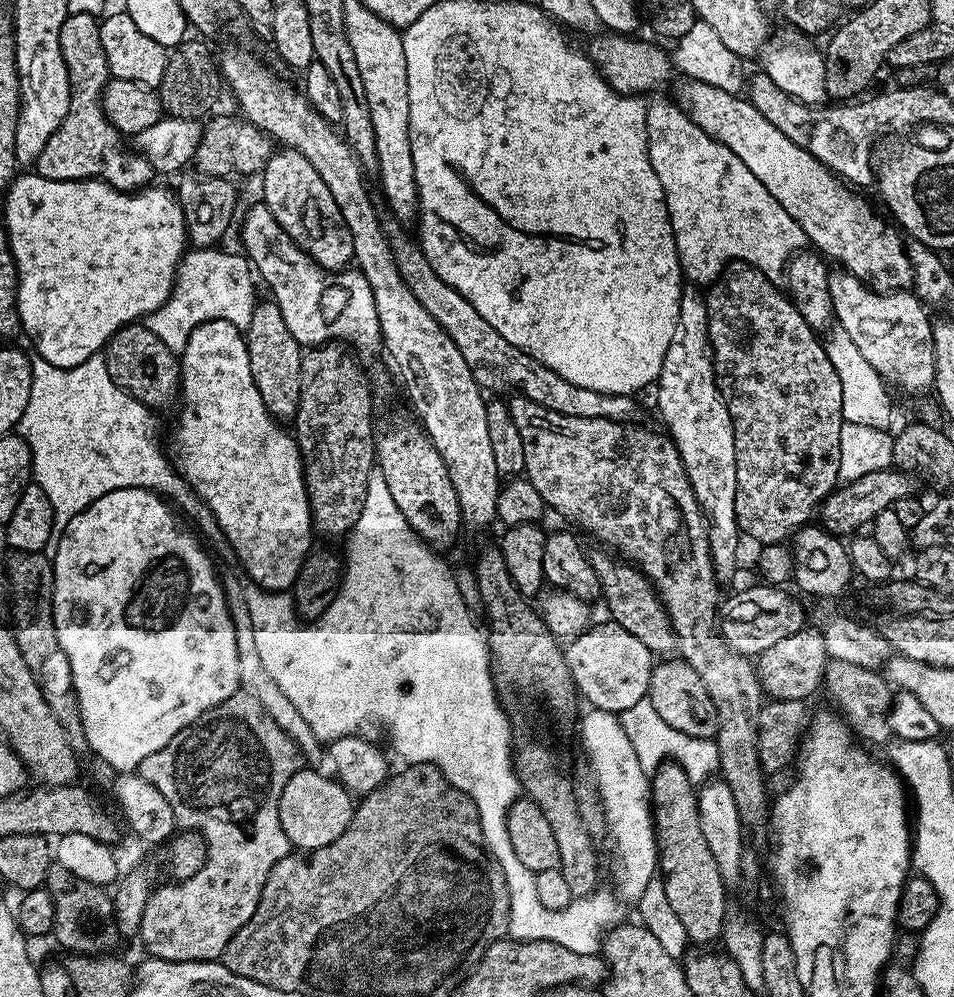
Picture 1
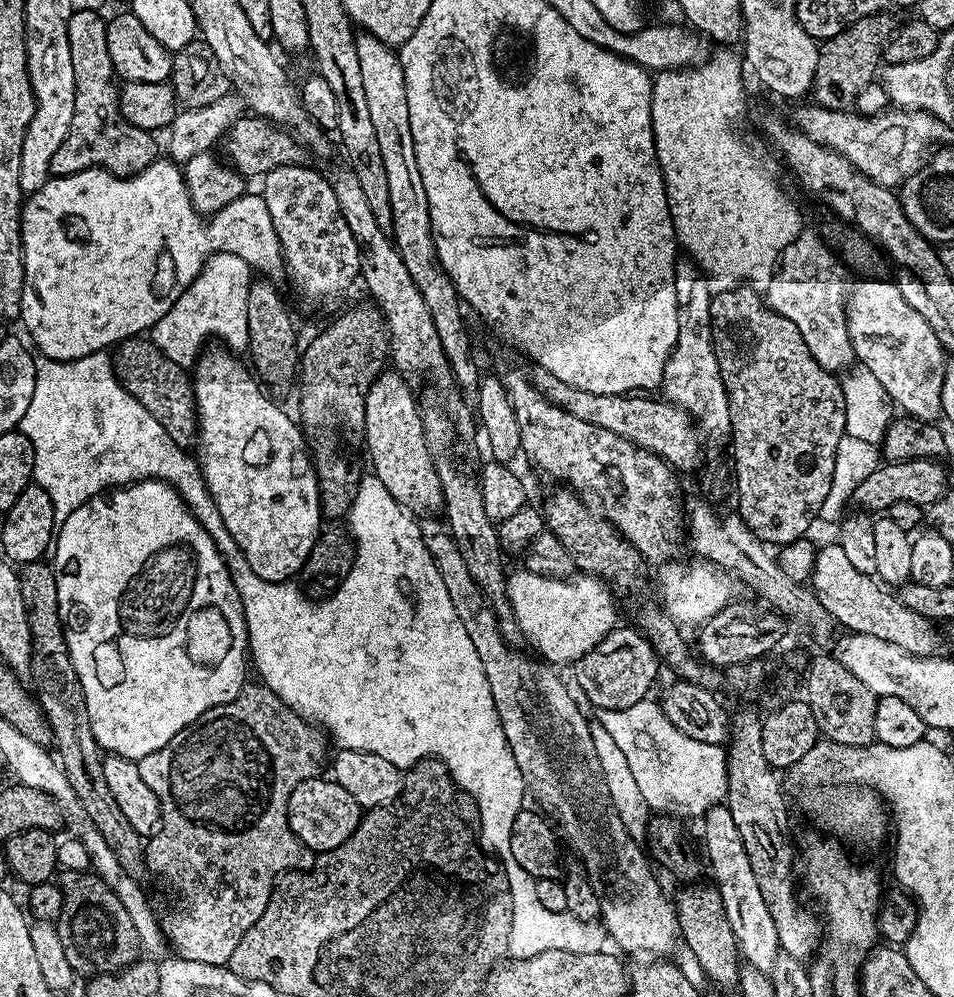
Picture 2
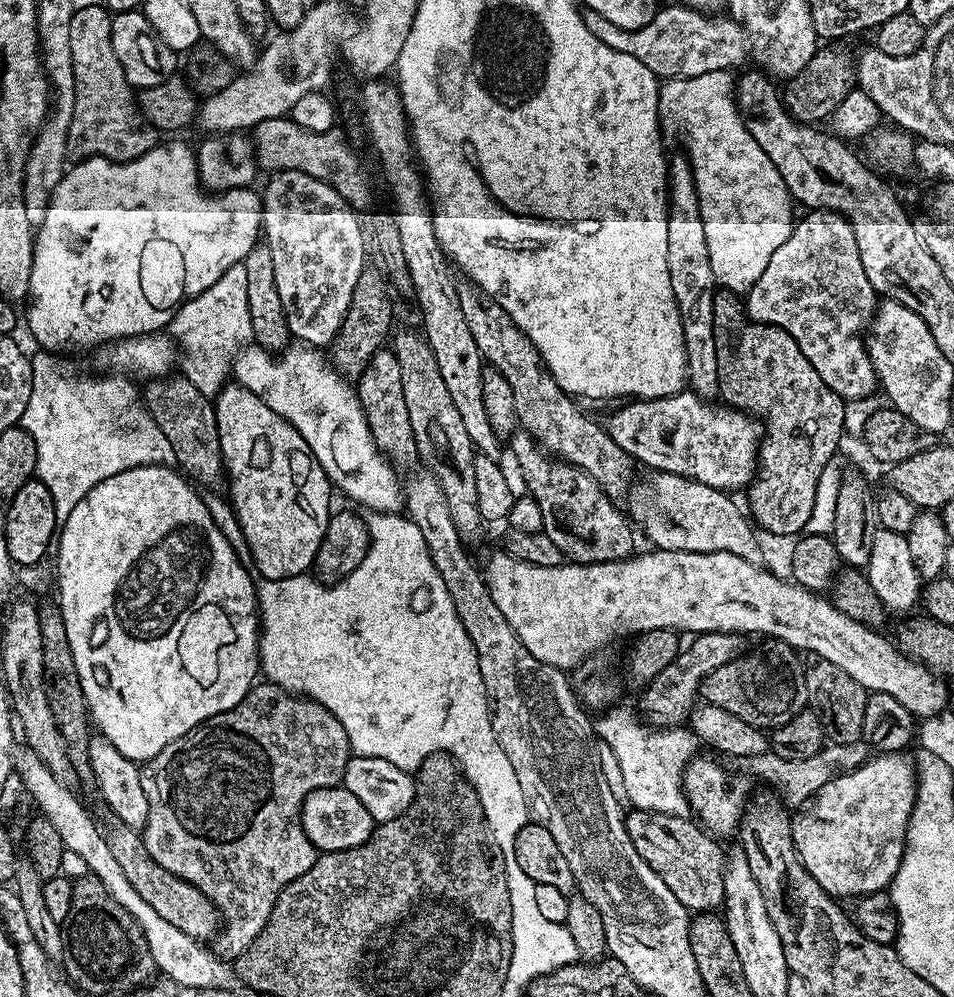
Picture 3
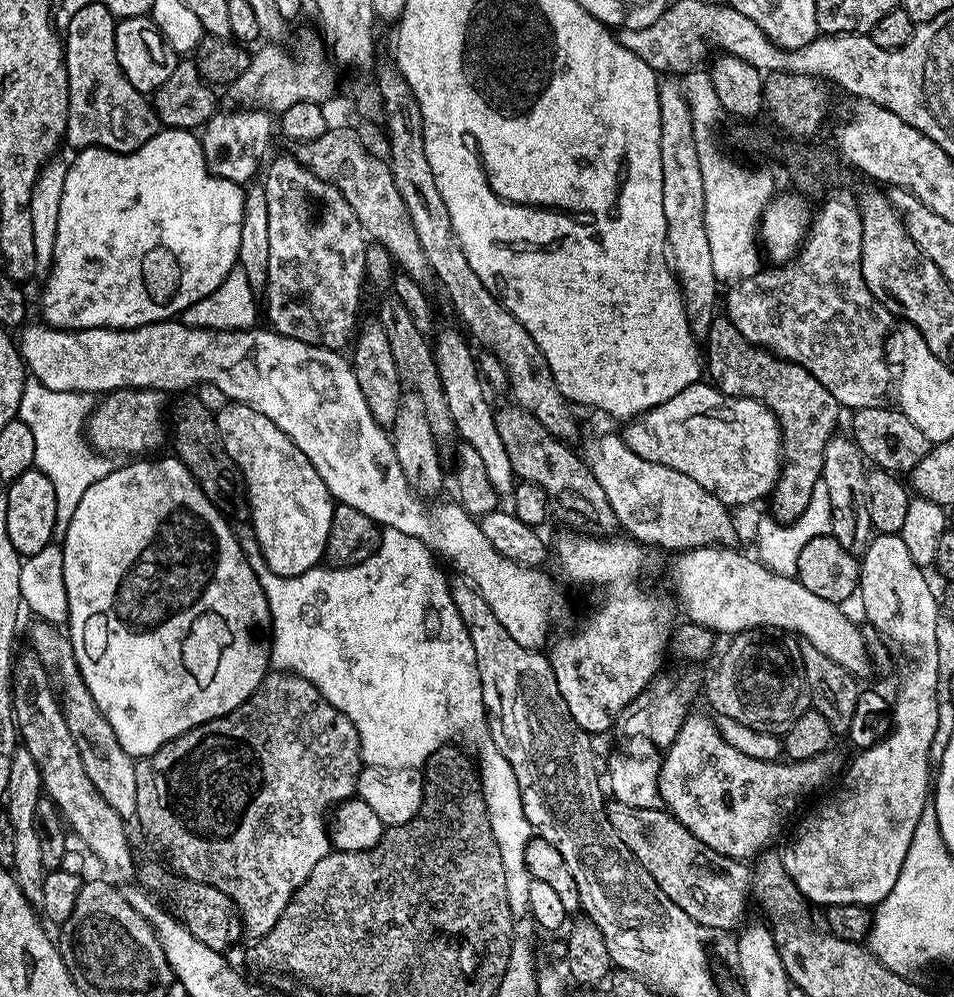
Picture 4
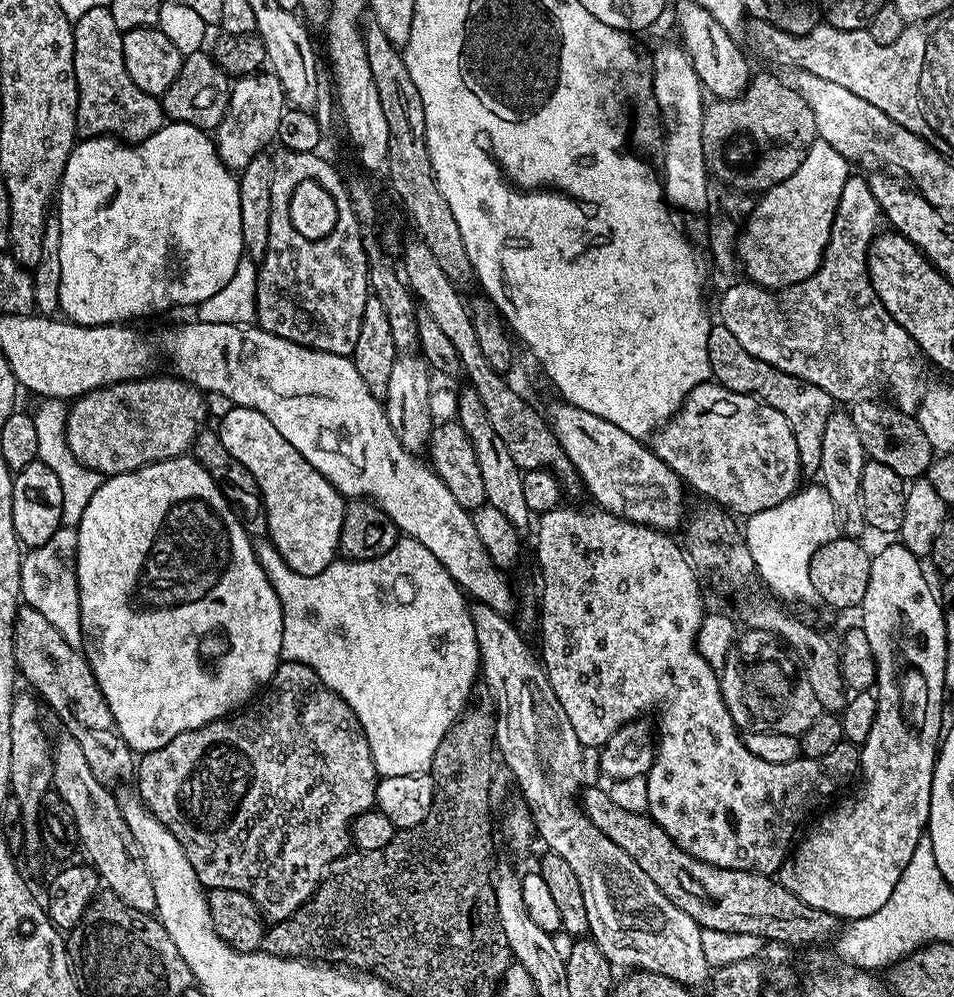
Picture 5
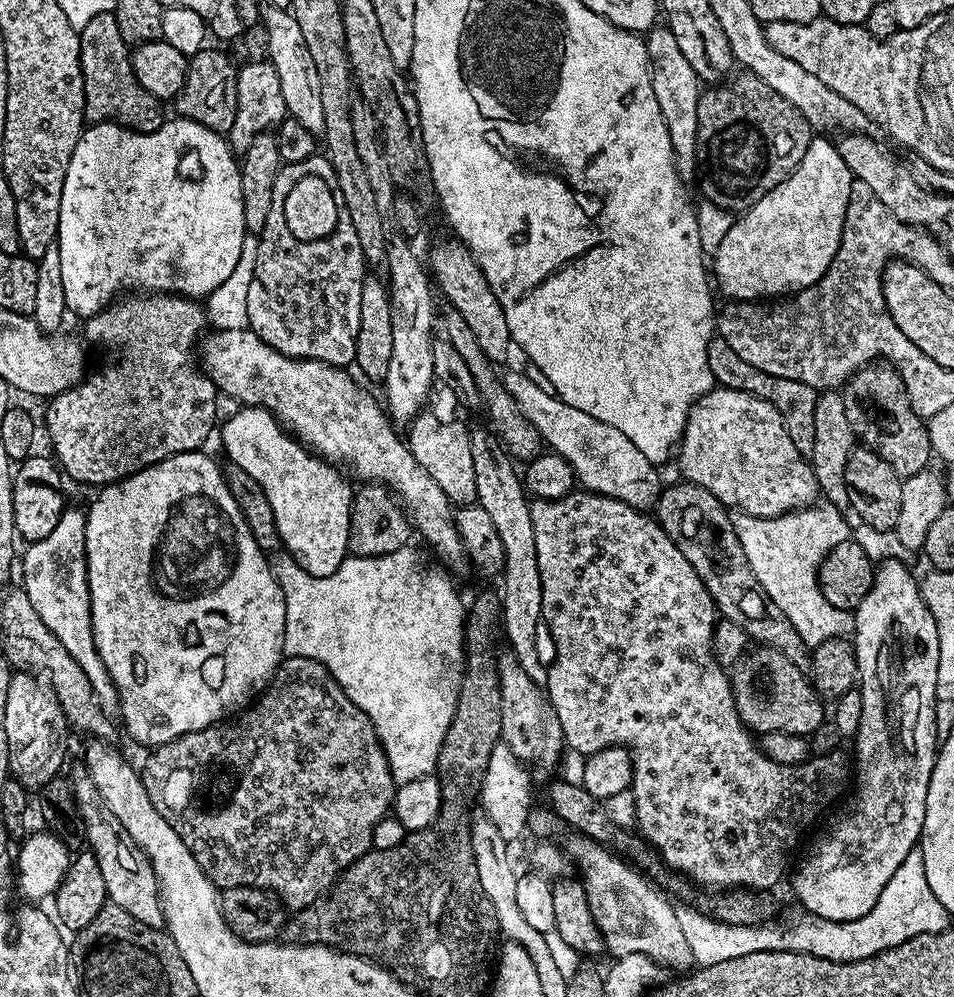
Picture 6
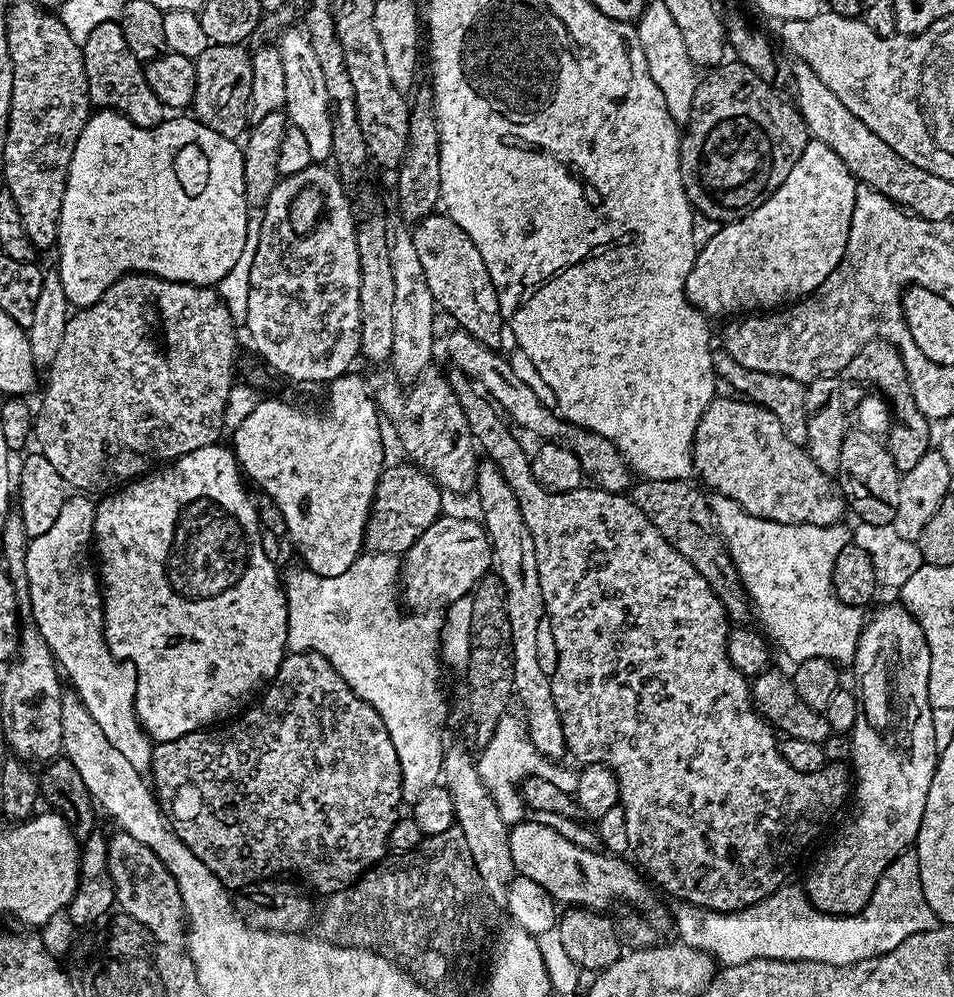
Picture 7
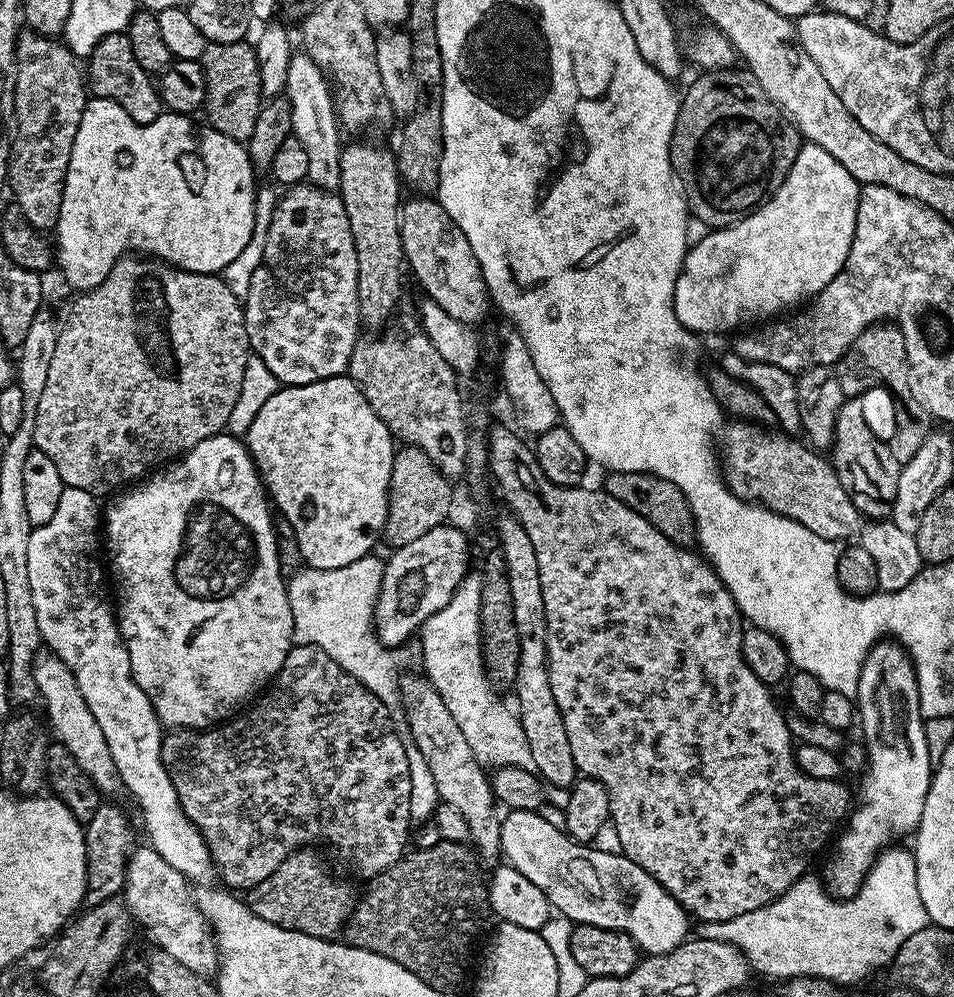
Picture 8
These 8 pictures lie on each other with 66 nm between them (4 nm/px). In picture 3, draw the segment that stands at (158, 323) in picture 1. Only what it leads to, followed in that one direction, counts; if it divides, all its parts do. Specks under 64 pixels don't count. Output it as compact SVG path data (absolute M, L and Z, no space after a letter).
M243 263L230 266L218 282L202 290L202 294L185 300L166 332L183 353L180 360L181 366L184 366L182 375L194 382L204 396L215 397L229 379L230 358L252 340L252 319L250 305L246 303L246 270Z

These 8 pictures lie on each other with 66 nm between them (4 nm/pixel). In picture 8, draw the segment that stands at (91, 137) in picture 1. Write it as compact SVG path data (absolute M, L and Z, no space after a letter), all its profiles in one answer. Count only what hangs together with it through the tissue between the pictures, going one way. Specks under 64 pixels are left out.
M124 32L104 36L91 56L87 57L86 84L93 97L101 96L118 102L118 106L122 106L122 110L126 110L126 114L139 124L154 122L162 114L157 85L153 77L138 66L138 58L134 58L134 50L130 50L130 38Z

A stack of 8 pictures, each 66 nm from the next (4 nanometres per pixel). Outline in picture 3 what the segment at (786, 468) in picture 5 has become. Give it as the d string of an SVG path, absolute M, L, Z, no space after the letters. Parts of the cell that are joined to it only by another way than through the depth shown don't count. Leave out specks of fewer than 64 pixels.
M681 390L672 396L663 396L657 400L632 398L621 404L624 405L609 414L606 431L614 443L639 465L642 463L650 468L649 470L682 475L705 483L706 486L723 490L744 490L752 483L758 467L762 428L748 413L731 406L715 408L711 399L697 396L691 390Z

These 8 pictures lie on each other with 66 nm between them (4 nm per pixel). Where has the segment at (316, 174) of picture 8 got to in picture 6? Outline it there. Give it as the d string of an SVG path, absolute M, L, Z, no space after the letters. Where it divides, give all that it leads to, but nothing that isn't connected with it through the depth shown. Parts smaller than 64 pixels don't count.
M268 2L260 9L260 20L269 35L267 59L271 60L274 70L278 70L278 82L282 82L282 98L288 107L287 115L293 120L302 122L306 130L323 133L322 98L318 91L318 70L310 59L310 50L302 39L302 29L292 17L291 11L275 8Z

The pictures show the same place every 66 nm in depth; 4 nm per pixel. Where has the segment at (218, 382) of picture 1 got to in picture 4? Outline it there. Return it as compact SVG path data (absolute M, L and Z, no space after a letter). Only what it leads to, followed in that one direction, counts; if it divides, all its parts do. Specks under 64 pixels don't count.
M230 402L218 413L216 421L230 458L234 458L238 470L244 473L244 490L248 497L250 513L250 532L255 536L268 568L276 576L295 578L317 567L325 559L328 551L334 507L330 490L326 490L326 482L318 478L318 470L314 470L306 454L302 454L302 450L294 446L292 439L282 430L278 430L278 426L270 422L270 418L266 418L266 414L250 406Z

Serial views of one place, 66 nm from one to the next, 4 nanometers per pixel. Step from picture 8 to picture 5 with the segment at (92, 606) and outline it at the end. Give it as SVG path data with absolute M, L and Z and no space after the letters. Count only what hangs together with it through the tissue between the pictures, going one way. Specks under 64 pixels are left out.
M61 526L42 546L31 549L20 561L20 595L27 607L38 610L70 646L80 648L84 642L82 614L78 602L76 577L76 529Z

